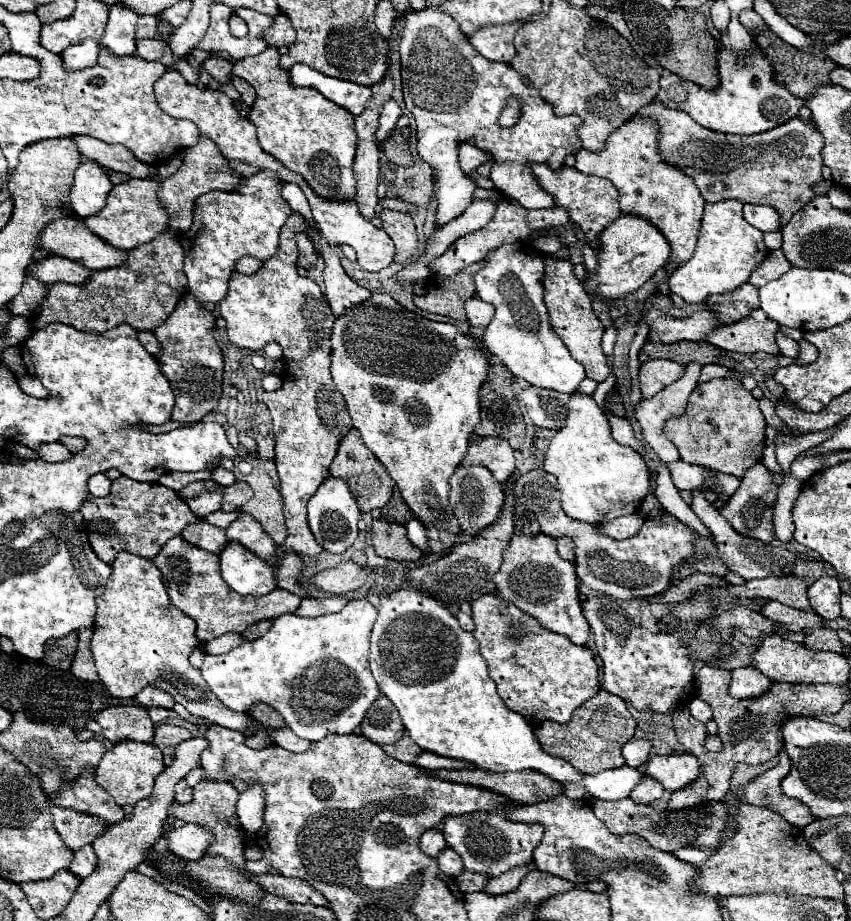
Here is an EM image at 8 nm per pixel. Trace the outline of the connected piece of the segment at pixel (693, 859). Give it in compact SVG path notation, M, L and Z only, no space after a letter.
M684 848L684 850L678 850L678 852L674 852L674 856L678 858L682 858L682 860L686 860L686 862L690 862L690 864L696 864L696 866L702 866L706 860L708 860L708 852L702 852L702 850L698 850L698 848Z

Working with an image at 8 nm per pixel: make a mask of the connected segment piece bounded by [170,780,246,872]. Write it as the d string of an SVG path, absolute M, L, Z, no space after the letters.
M202 780L194 788L192 802L188 802L184 806L174 802L174 806L170 808L170 816L178 818L182 822L194 822L194 824L200 824L200 826L208 826L214 832L214 836L218 838L218 842L208 848L208 854L224 856L228 862L234 862L236 868L246 872L246 868L244 868L244 844L240 840L244 830L242 830L242 826L238 822L238 816L236 816L236 802L238 802L238 790L232 784Z

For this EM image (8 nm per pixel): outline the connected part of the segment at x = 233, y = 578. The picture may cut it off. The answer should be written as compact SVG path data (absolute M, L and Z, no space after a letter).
M229 542L220 553L220 572L238 594L262 596L276 588L272 568L238 542Z

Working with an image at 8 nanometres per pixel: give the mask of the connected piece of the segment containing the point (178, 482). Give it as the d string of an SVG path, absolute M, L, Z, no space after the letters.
M202 470L198 472L165 472L163 473L158 483L166 486L175 492L179 492L184 486L188 484L199 481L199 480L208 480L212 476L212 470Z

